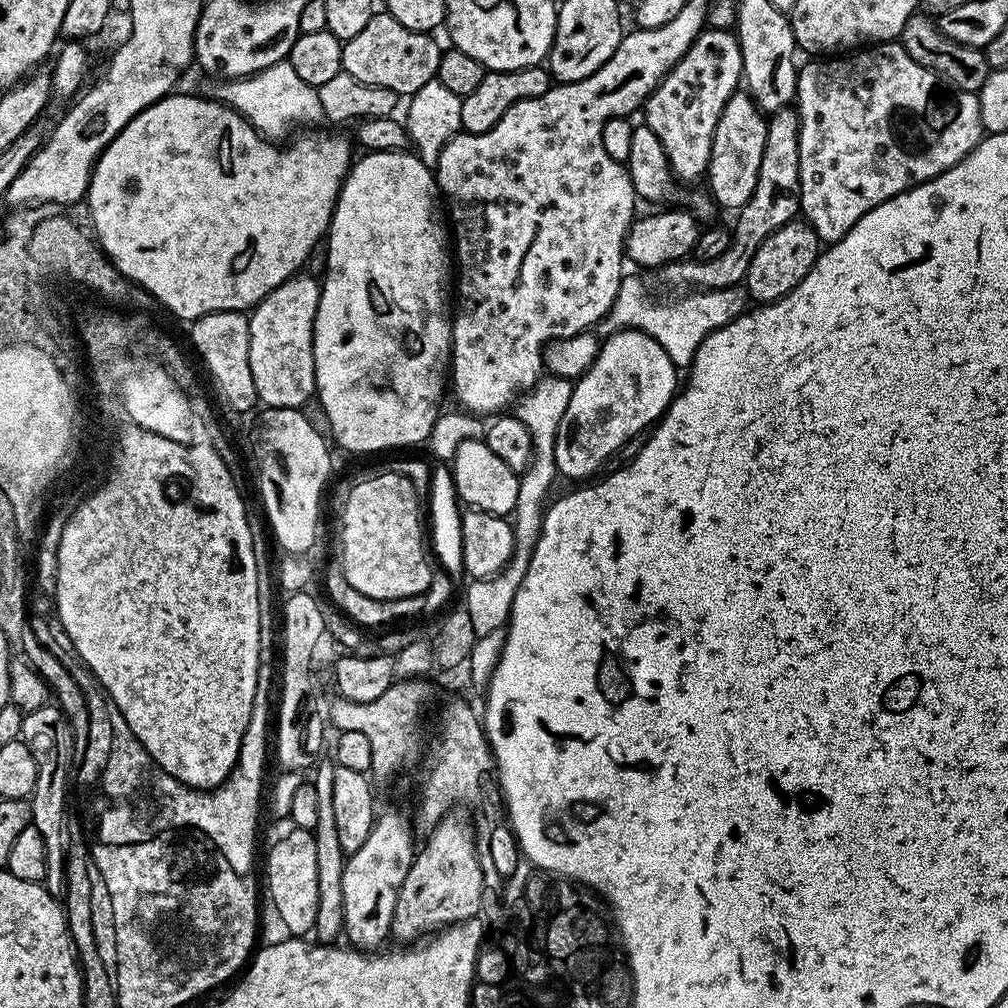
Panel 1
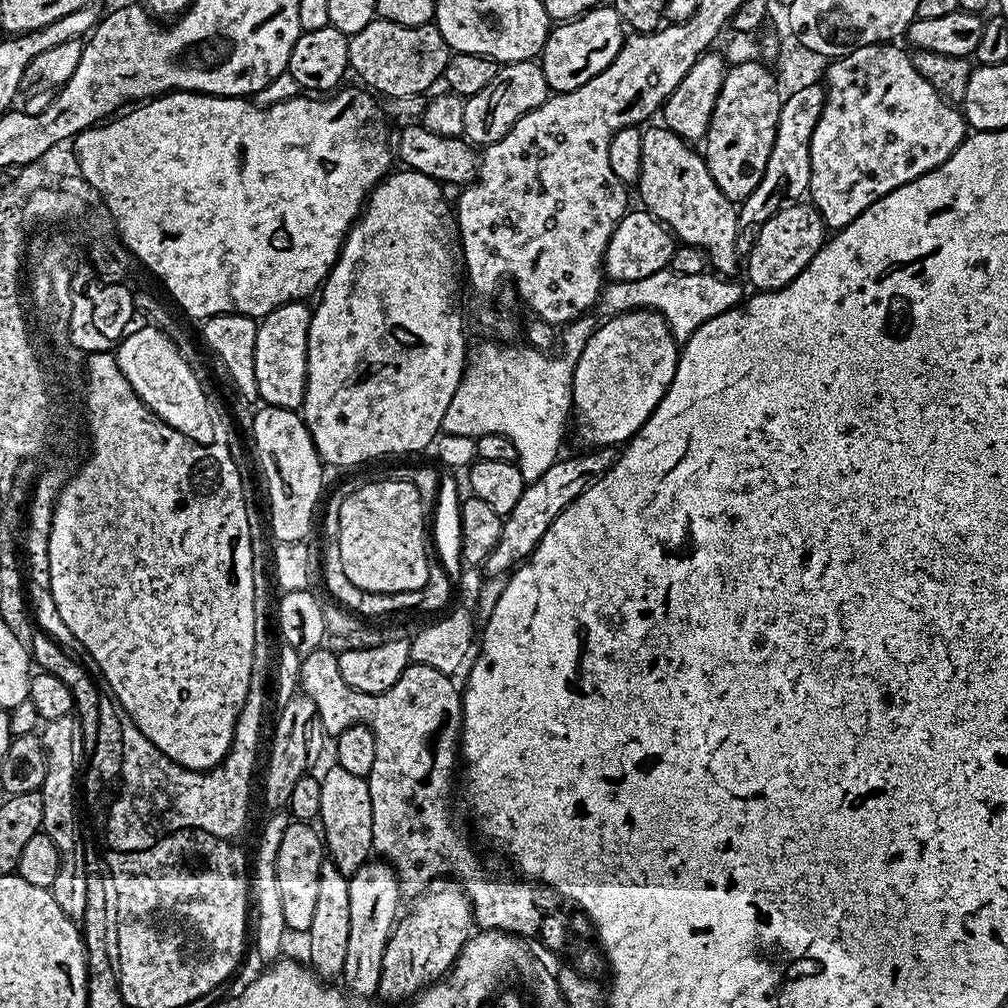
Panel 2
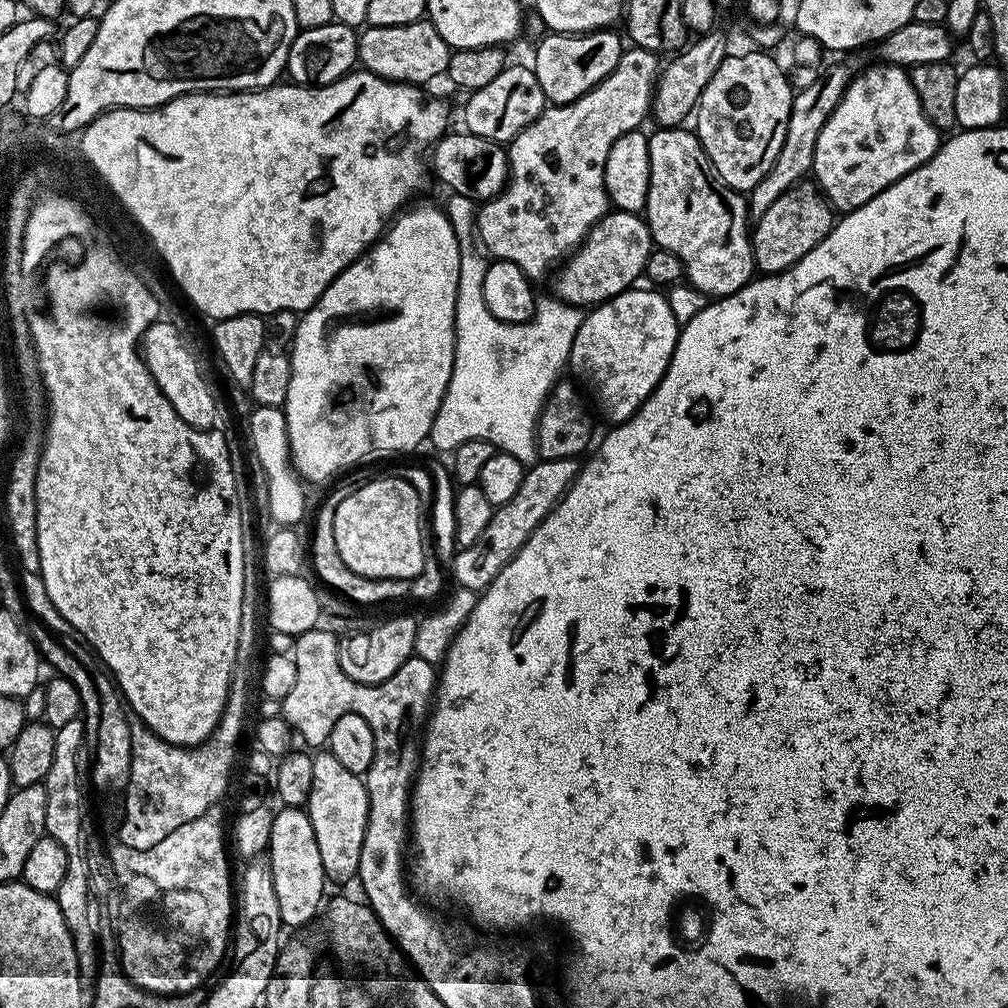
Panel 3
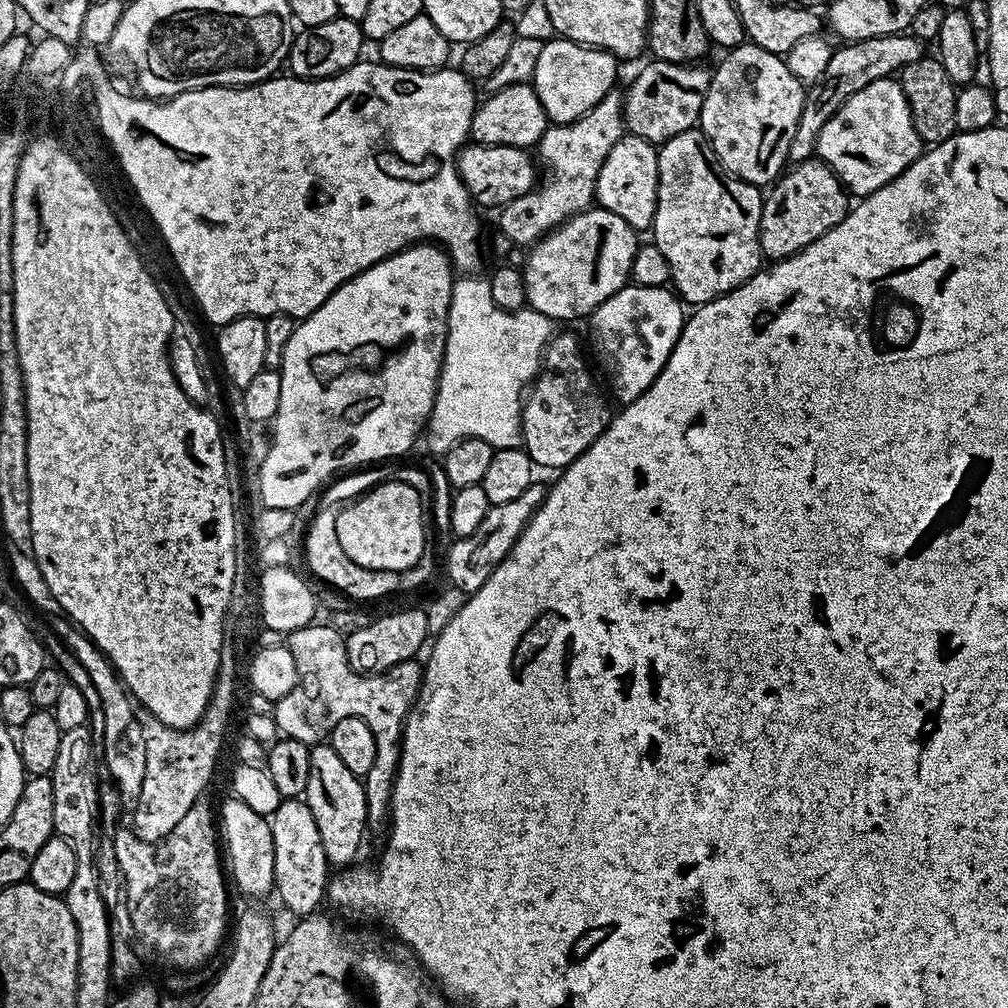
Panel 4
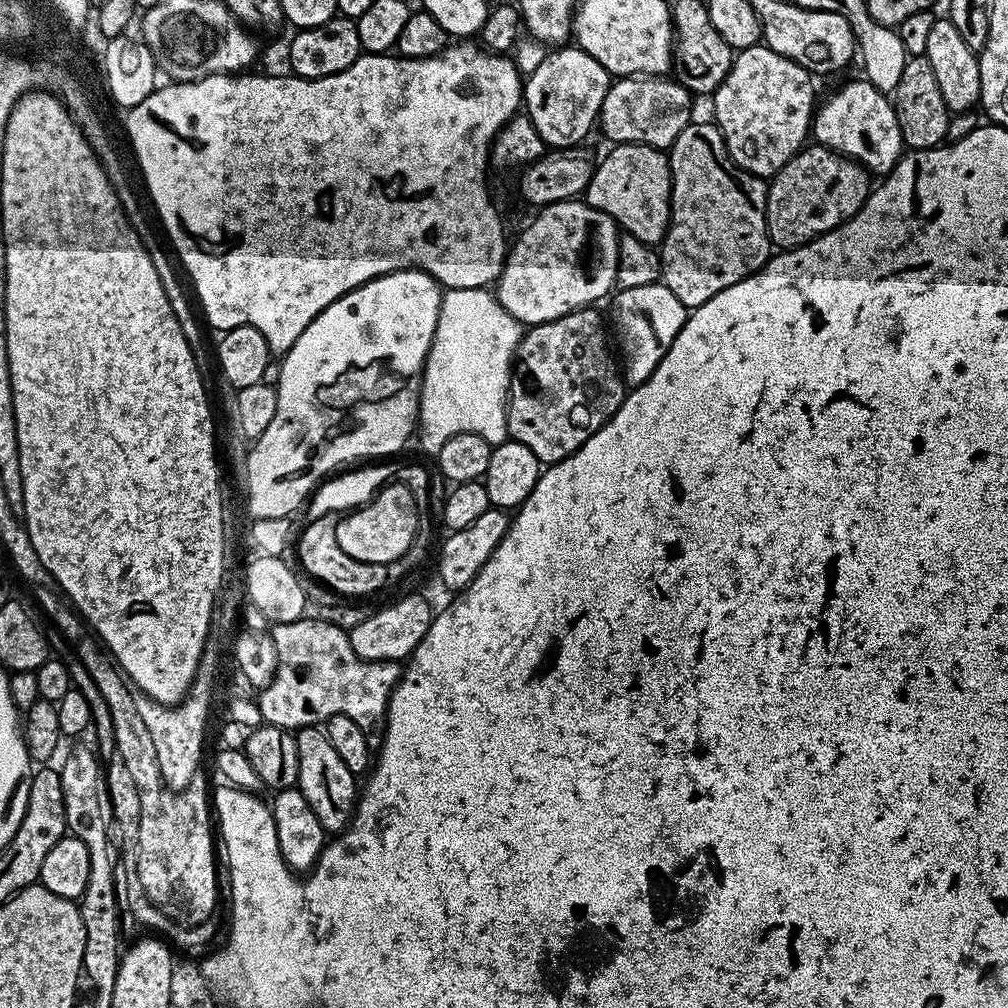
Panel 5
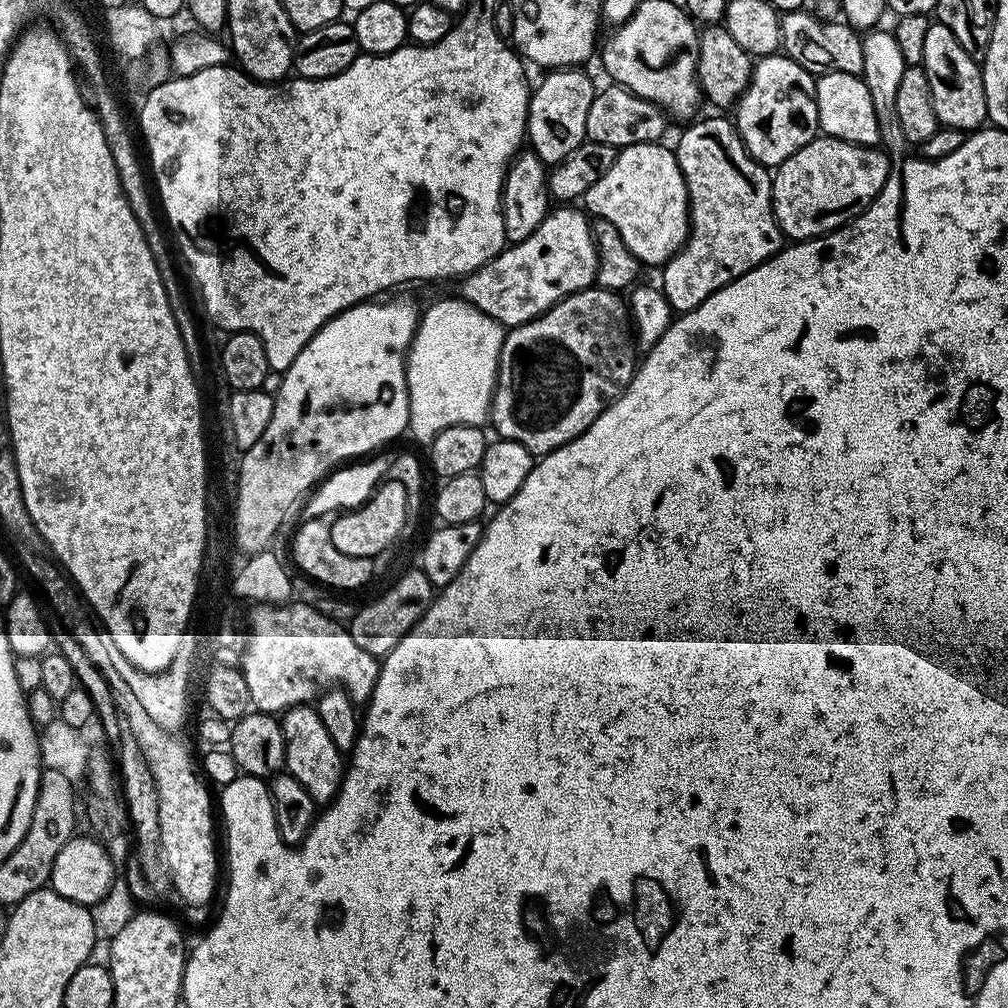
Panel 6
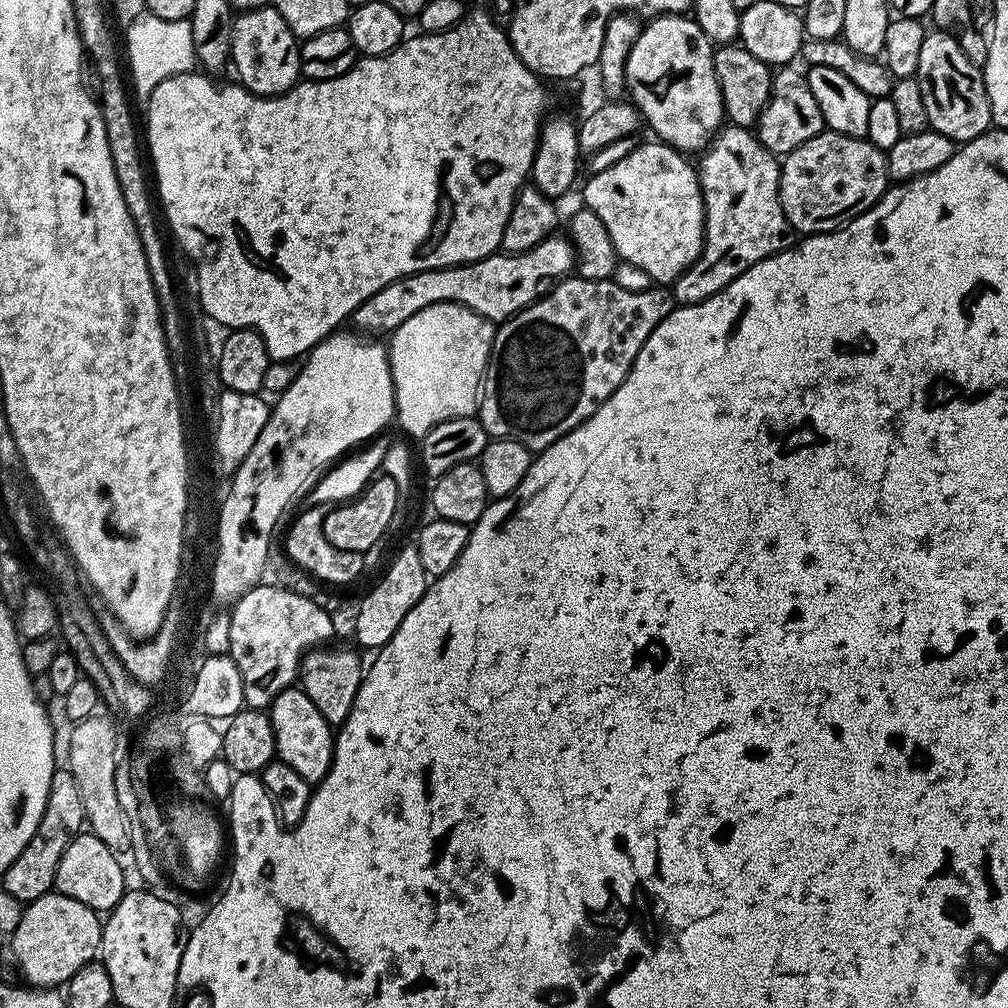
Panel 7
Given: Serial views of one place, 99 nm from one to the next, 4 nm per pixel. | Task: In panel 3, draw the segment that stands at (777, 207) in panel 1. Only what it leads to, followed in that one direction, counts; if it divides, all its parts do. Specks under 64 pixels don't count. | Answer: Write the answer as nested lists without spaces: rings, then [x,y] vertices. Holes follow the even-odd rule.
[[[832,64],[819,73],[816,81],[799,89],[793,95],[790,122],[786,126],[786,138],[782,142],[782,150],[778,150],[778,158],[774,166],[770,166],[766,178],[762,178],[762,182],[758,182],[758,186],[754,186],[750,193],[750,212],[753,217],[757,218],[766,213],[777,198],[782,198],[782,194],[791,191],[805,179],[804,175],[807,177],[811,173],[818,134],[822,126],[826,126],[826,118],[830,118],[830,114],[838,106],[853,75],[853,69],[848,69],[846,65]]]

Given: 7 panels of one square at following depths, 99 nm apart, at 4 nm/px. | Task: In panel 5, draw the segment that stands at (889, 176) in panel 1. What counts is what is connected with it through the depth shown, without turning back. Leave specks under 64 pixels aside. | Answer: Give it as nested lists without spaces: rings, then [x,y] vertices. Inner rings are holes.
[[[864,78],[842,85],[821,108],[819,105],[815,109],[810,136],[817,145],[824,145],[843,157],[855,160],[872,174],[891,172],[906,148],[891,99]]]

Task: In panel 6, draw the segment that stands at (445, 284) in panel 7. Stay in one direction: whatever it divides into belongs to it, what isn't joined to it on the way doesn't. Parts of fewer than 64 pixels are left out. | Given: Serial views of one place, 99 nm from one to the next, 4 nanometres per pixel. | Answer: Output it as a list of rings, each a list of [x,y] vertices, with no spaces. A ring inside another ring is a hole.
[[[553,207],[542,226],[538,226],[530,238],[508,244],[490,262],[469,272],[459,281],[462,299],[509,329],[538,318],[562,298],[583,288],[593,287],[598,254],[589,217],[577,208]]]

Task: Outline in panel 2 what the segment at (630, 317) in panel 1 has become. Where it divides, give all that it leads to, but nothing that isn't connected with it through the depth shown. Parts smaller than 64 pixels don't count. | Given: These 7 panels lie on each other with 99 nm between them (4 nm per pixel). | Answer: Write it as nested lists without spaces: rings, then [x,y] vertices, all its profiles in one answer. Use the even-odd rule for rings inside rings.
[[[667,268],[640,279],[615,280],[605,283],[601,287],[592,310],[605,320],[609,316],[617,316],[618,313],[649,308],[659,312],[667,321],[672,336],[678,342],[683,342],[688,340],[690,334],[702,322],[735,308],[745,299],[746,291],[744,292],[740,283],[732,279],[734,278],[726,279],[706,270],[696,274],[678,274],[671,268]]]

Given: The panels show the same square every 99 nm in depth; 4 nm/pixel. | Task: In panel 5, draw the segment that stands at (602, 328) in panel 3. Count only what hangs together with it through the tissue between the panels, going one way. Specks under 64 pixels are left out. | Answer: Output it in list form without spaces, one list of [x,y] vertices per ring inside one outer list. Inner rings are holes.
[[[663,282],[650,286],[621,288],[611,297],[611,300],[610,324],[614,329],[615,343],[616,340],[620,343],[618,356],[622,361],[622,375],[629,385],[635,386],[646,382],[646,378],[654,374],[658,362],[662,362],[666,350],[670,350],[674,338],[678,338],[690,312],[682,302],[678,302],[678,298],[674,298],[674,294],[670,294],[670,290]]]

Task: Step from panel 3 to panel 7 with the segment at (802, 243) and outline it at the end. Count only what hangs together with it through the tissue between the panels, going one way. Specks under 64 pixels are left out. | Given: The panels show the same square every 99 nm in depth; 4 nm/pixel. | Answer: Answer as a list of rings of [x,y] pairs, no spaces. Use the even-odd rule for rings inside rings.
[[[825,130],[783,157],[780,167],[779,200],[793,231],[804,236],[816,235],[836,231],[844,227],[849,220],[861,216],[884,196],[889,186],[885,151],[878,149],[866,138]]]

